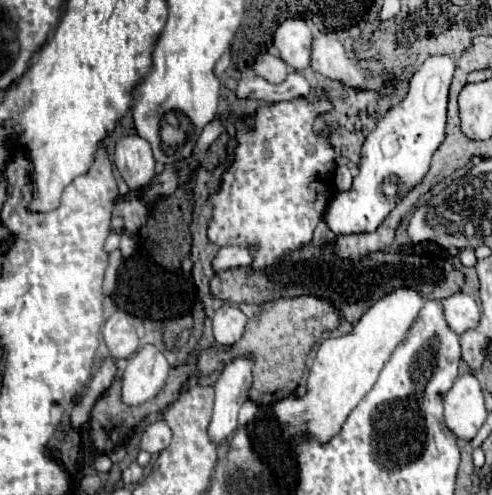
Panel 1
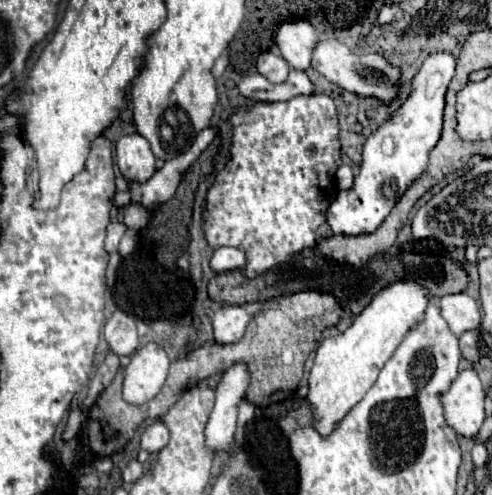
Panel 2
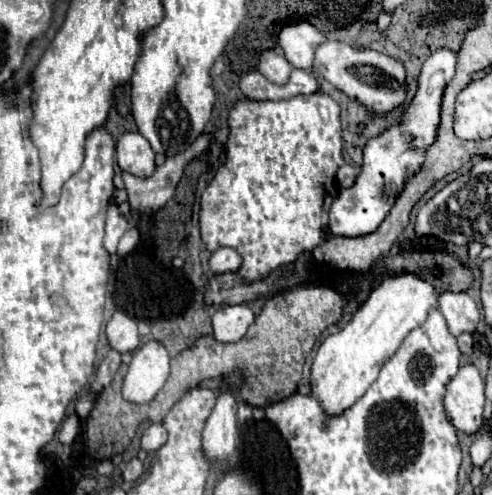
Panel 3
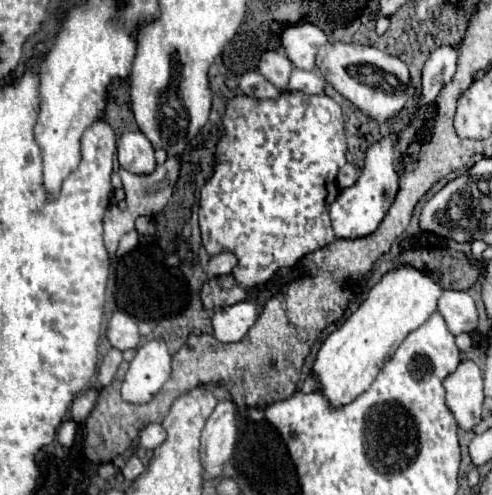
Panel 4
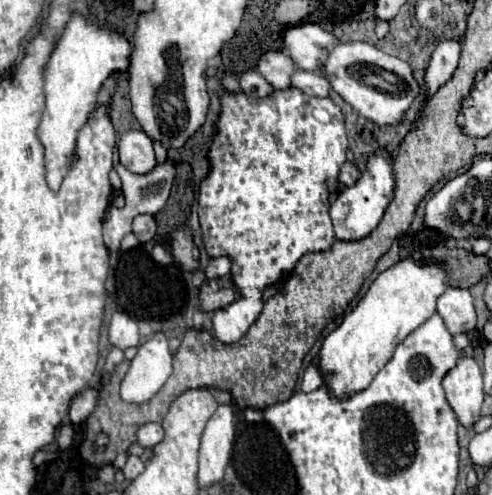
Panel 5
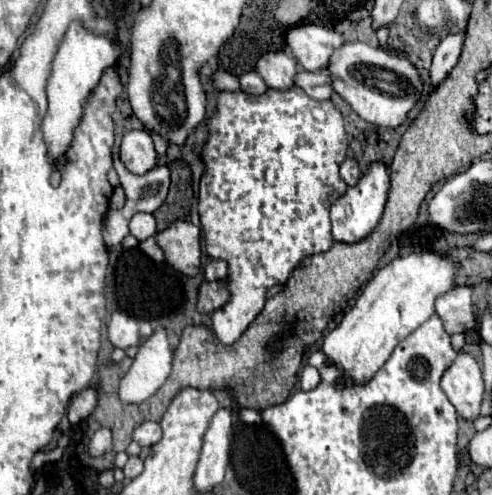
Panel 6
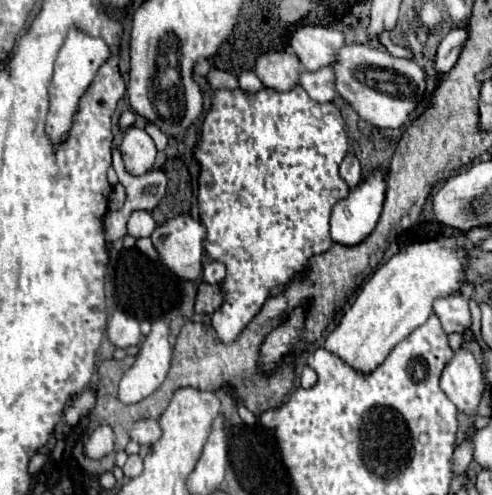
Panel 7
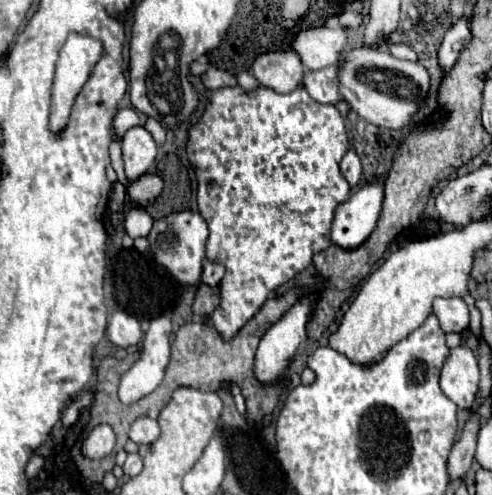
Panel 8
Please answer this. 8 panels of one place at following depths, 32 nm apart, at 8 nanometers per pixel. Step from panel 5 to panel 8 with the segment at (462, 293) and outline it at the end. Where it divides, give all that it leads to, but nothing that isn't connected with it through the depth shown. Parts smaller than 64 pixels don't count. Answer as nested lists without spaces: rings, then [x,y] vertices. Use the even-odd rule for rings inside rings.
[[[436,298],[434,300],[434,314],[440,320],[444,332],[464,332],[470,324],[470,312],[464,298]]]

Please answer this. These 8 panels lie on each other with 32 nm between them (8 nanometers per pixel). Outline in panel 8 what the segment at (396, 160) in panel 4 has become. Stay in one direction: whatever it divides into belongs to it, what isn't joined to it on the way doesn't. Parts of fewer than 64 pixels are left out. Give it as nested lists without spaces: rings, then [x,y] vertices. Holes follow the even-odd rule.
[[[370,180],[348,200],[338,204],[332,220],[332,242],[342,248],[360,246],[376,228],[382,200],[384,184],[380,180]]]

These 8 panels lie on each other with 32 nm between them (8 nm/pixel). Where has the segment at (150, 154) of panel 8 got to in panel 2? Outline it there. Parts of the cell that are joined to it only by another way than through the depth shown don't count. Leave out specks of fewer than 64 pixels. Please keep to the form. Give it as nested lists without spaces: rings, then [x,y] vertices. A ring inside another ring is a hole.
[[[140,134],[122,136],[116,142],[116,164],[122,176],[130,182],[146,182],[156,172],[154,154],[150,150],[148,140]]]

